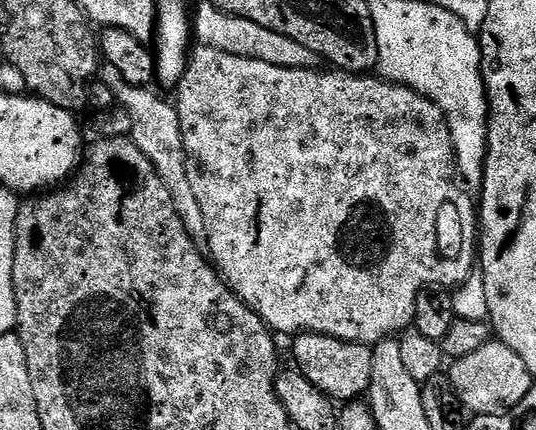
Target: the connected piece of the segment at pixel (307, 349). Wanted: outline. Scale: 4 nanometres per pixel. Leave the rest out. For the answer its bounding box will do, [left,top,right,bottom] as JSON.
[292,331,373,403]

